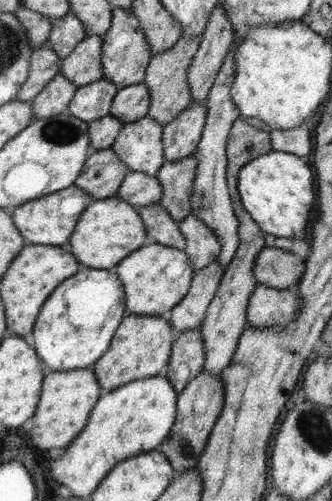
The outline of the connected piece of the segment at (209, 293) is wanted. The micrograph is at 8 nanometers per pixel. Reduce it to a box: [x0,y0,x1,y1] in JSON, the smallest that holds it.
[167,260,224,335]

